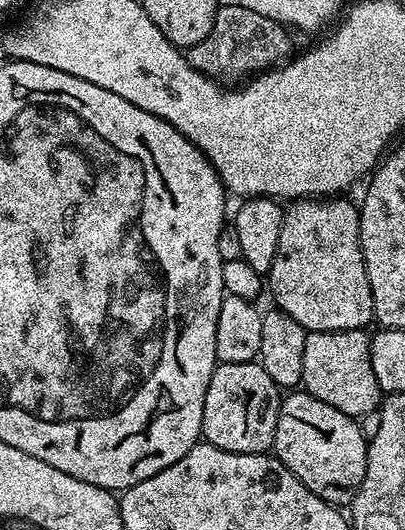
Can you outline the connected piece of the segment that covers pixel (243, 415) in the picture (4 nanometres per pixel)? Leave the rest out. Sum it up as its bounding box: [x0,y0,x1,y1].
[202,361,280,453]

